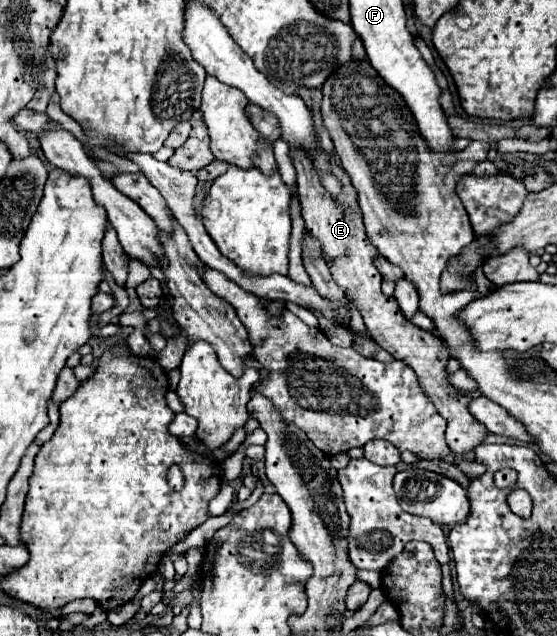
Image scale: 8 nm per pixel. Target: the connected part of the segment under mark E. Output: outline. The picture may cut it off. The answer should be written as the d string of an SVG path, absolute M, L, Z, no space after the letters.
M291 147L291 159L297 169L297 193L299 193L301 213L305 219L305 229L313 239L317 239L321 243L321 253L323 253L325 261L329 263L335 283L339 287L343 287L347 301L353 303L357 307L357 311L363 315L365 327L369 329L375 343L381 345L395 359L401 359L405 365L409 365L415 371L425 395L429 397L431 403L435 403L437 413L447 419L447 443L449 443L451 451L455 453L457 467L469 479L479 477L485 471L485 467L477 465L475 461L473 463L463 461L463 455L467 451L473 451L479 443L483 443L483 439L487 437L487 431L485 431L485 427L481 427L481 423L477 423L477 419L473 419L473 415L469 415L469 409L467 409L469 399L463 397L461 393L457 393L457 389L453 389L447 383L445 365L451 359L451 353L443 345L443 341L433 333L425 333L425 331L417 329L411 321L407 321L401 315L395 297L385 297L381 293L381 273L375 267L377 249L369 243L369 239L365 235L363 217L361 217L359 205L357 205L357 195L355 195L355 189L349 181L349 177L345 175L345 171L341 167L335 167L335 175L339 175L345 181L345 189L341 195L343 203L337 205L335 199L321 187L319 177L315 173L309 157L303 151Z

